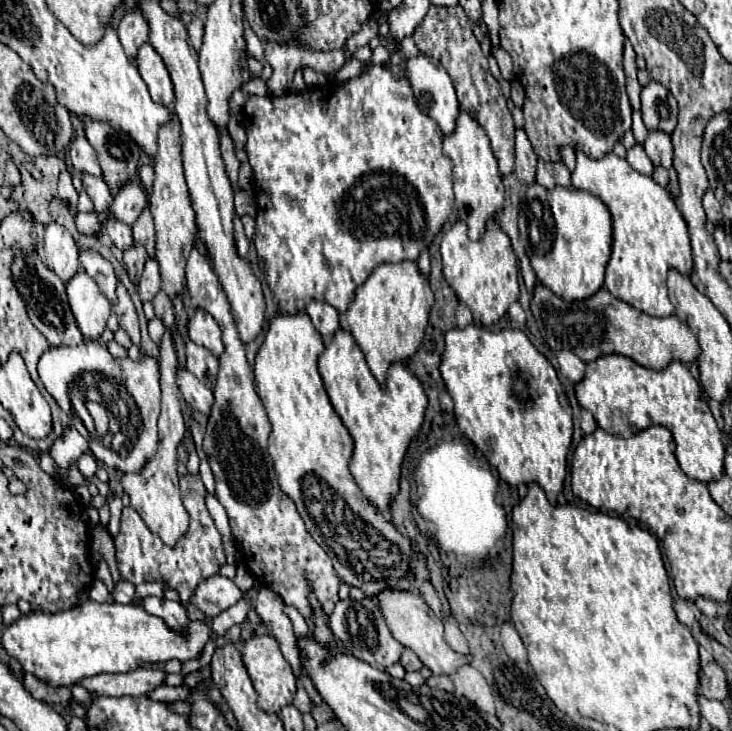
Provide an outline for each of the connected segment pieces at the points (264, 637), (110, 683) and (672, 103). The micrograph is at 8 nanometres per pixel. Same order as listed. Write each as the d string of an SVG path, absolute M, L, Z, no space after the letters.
M261 633L261 635L253 635L251 639L247 639L243 643L243 649L241 649L241 655L243 655L243 663L249 671L249 677L253 681L253 687L255 691L259 693L259 699L257 699L257 705L261 711L265 713L279 713L285 705L289 705L295 697L295 675L289 667L289 663L285 661L285 657L281 655L279 651L279 643L273 635L269 633Z
M135 669L127 673L101 673L97 677L81 679L81 685L103 697L123 697L123 695L147 695L155 687L163 685L165 673L159 669Z
M651 81L647 87L643 87L641 113L649 131L655 129L663 133L673 133L677 125L677 101L657 81Z

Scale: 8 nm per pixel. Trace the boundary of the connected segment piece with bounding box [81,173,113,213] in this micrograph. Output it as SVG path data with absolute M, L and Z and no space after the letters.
M83 173L81 175L81 181L83 181L83 189L87 191L87 195L93 199L95 203L95 211L101 213L101 211L107 211L107 207L111 205L113 197L109 193L109 187L105 185L105 181L101 177L93 177L89 173Z

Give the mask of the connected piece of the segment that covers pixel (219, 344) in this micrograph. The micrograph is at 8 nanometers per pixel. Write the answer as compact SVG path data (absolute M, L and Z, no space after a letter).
M197 309L197 313L189 319L189 337L193 343L209 349L215 357L221 357L225 351L217 321L203 309Z

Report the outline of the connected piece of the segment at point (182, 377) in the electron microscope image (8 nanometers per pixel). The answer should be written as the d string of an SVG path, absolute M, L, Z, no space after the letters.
M177 367L177 385L181 395L185 397L185 401L201 413L209 413L211 411L211 403L213 403L213 391L205 385L201 385L193 373L189 373L185 367Z

